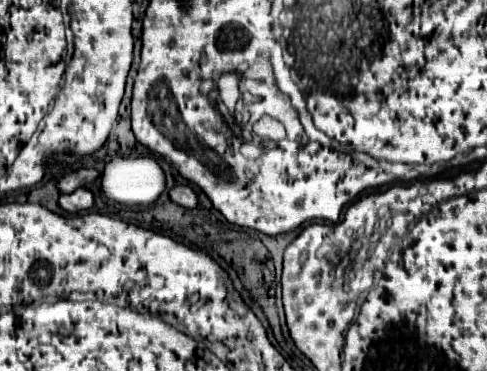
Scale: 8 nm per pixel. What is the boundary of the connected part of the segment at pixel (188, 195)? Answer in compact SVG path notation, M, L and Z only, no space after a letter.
M176 185L170 189L170 199L184 209L194 209L198 205L196 193L188 185Z

